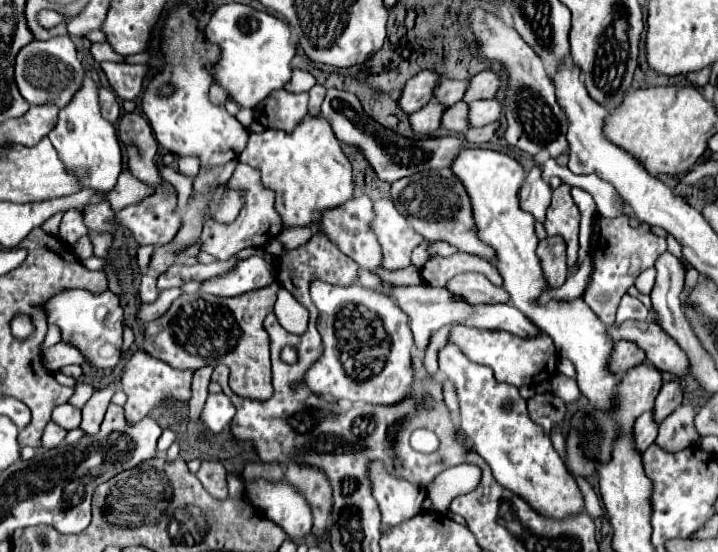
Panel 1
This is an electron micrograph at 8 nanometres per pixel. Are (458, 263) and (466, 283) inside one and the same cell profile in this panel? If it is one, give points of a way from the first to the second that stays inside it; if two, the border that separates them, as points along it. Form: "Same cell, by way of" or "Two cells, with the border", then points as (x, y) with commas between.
Two cells, with the border (447, 287), (449, 280), (452, 280), (455, 276), (469, 272), (481, 273), (483, 276), (486, 276), (495, 286), (502, 287)

